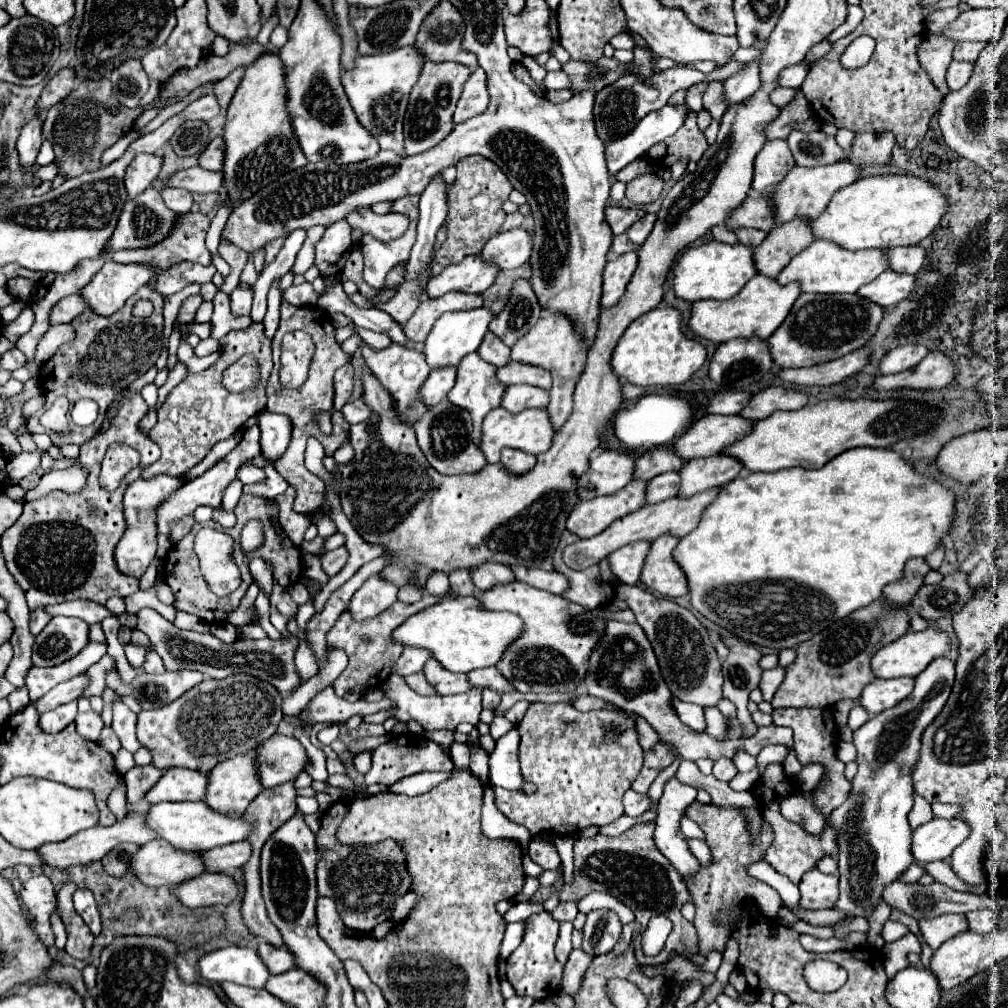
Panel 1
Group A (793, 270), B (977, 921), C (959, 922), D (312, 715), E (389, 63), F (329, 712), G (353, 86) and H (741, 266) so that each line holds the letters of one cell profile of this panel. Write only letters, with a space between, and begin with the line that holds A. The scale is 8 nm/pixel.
A
B
C
D F
E G
H

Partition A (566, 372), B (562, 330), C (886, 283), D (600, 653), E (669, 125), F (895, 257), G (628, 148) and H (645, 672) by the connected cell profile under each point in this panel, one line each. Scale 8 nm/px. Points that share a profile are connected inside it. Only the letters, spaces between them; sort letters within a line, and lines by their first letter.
A B
C
D H
E G
F

